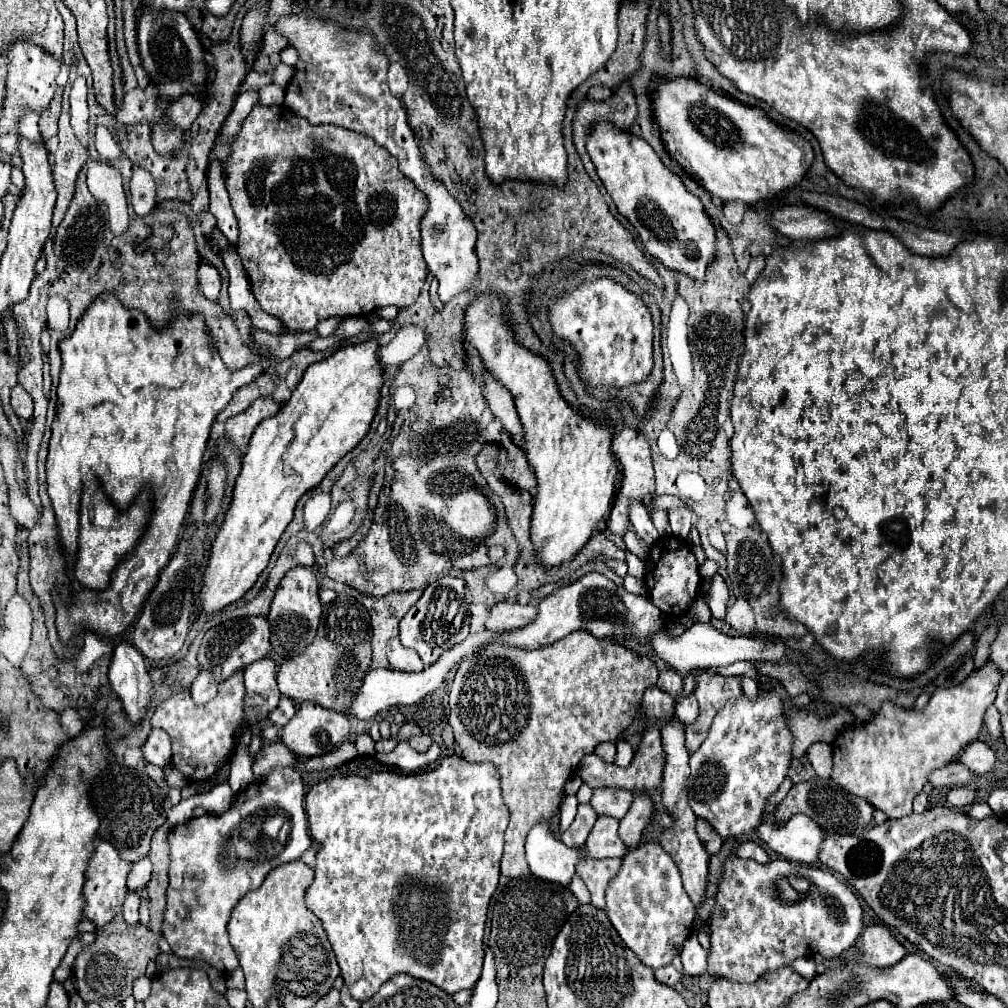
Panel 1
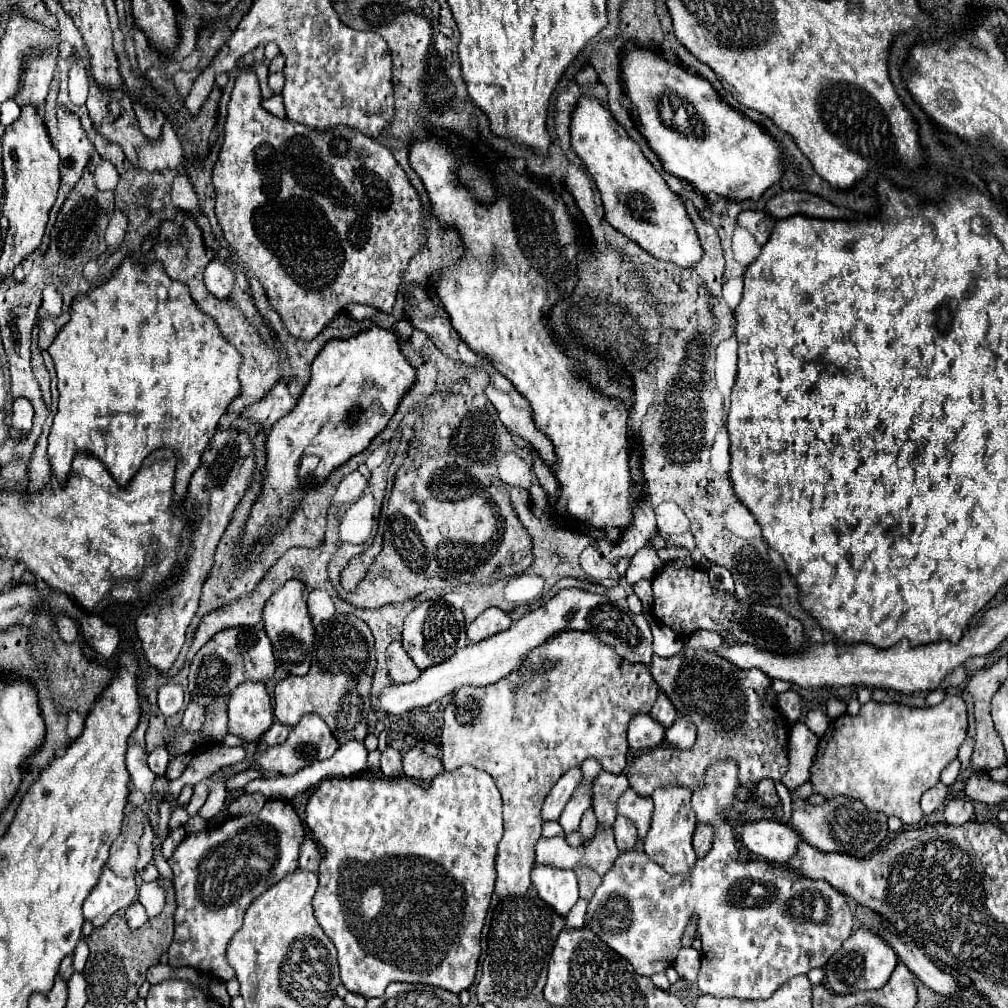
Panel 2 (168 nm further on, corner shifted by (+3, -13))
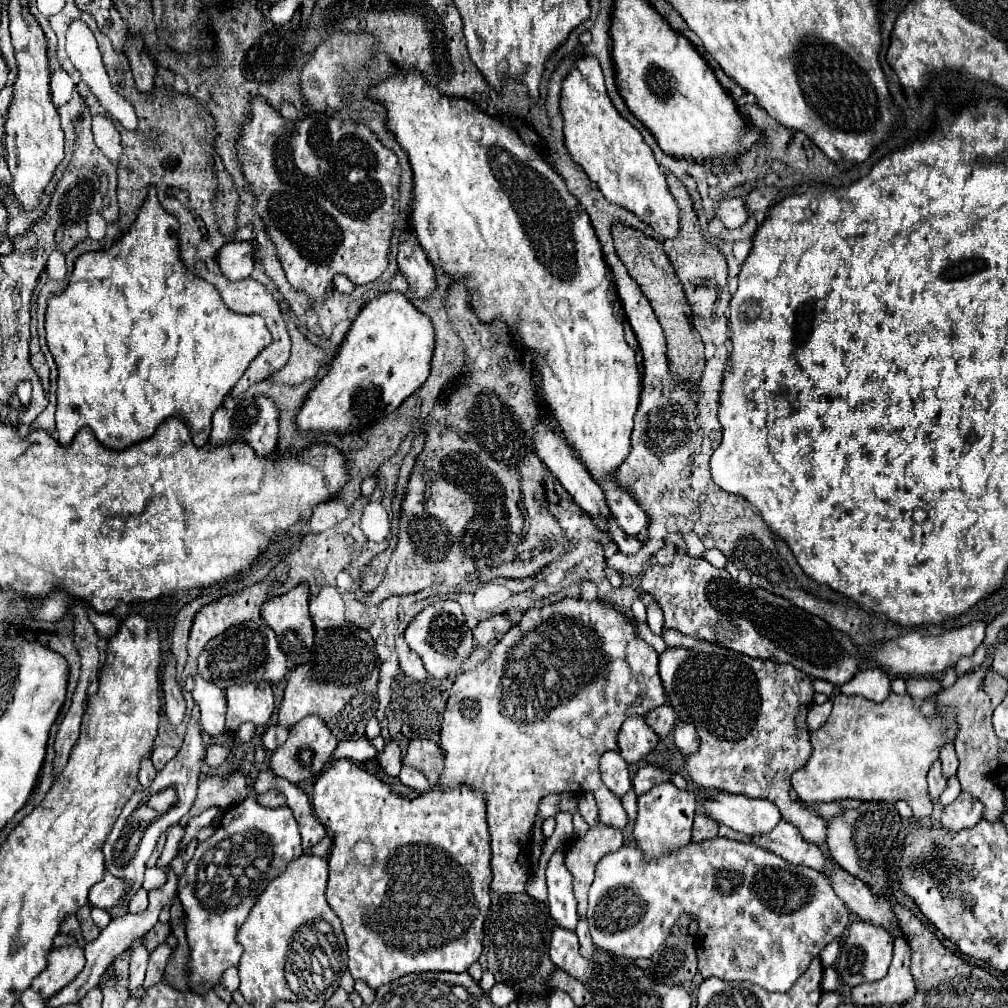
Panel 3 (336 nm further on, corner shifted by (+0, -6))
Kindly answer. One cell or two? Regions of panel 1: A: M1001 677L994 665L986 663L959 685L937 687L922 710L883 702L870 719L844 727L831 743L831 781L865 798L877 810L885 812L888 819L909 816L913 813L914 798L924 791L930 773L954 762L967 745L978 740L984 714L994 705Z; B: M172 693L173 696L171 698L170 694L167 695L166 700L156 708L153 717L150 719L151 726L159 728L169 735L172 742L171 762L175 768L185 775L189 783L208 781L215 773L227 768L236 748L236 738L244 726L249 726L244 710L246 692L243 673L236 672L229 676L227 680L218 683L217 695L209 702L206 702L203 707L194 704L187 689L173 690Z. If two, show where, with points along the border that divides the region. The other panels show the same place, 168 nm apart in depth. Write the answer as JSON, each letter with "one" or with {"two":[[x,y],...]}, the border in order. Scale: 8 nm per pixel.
{"A":"one","B":"one"}

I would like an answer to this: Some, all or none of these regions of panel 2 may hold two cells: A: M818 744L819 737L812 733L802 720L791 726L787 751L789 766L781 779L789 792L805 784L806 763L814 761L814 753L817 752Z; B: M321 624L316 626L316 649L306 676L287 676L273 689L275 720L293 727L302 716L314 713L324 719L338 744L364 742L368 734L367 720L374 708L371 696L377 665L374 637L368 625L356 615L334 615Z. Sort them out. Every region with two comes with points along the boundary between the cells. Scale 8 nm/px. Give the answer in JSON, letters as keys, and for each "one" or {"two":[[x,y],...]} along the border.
{"A":"one","B":"one"}

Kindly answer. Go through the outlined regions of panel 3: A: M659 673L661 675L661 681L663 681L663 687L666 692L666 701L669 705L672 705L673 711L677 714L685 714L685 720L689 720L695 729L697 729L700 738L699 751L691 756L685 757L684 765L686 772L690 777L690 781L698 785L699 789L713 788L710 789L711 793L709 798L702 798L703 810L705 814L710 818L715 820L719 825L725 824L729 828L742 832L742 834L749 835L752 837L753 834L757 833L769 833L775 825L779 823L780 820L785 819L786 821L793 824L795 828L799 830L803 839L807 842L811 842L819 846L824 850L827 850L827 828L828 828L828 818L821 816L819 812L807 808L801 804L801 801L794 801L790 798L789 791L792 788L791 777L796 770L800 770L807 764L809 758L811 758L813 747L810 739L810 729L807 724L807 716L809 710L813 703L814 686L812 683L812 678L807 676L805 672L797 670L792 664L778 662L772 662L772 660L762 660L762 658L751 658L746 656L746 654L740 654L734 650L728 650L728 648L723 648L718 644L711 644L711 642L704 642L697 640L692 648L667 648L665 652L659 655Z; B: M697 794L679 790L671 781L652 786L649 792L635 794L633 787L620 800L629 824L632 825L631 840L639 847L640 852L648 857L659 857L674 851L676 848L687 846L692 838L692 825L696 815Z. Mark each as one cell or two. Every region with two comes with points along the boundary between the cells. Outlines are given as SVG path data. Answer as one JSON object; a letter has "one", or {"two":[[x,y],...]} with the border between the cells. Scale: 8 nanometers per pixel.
{"A":{"two":[[711,792],[724,790],[744,793],[750,797],[764,797],[776,806],[782,818]]},"B":{"two":[[637,795],[636,816],[632,825]]}}

